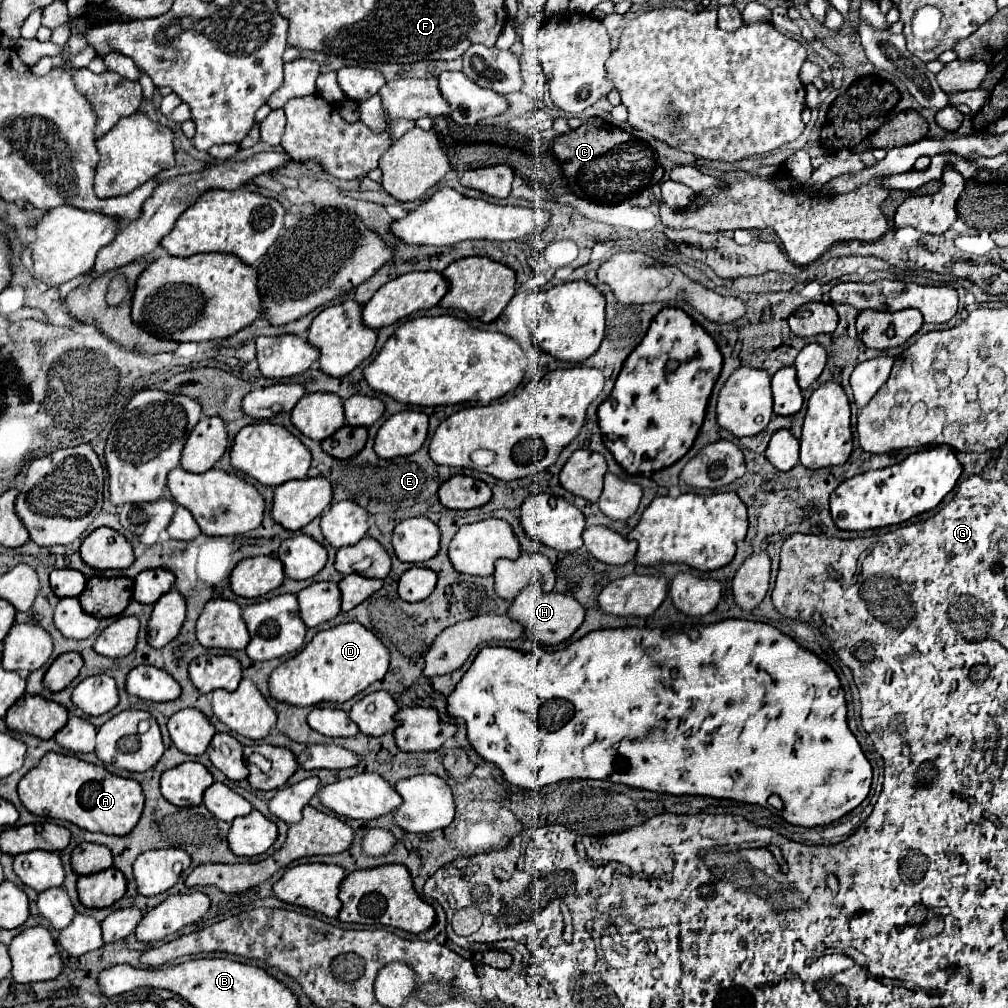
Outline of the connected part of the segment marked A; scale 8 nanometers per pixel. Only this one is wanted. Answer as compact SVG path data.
M47 752L41 762L19 780L19 798L25 808L37 816L67 820L83 830L115 836L125 836L135 828L145 804L137 780L115 776L103 766L59 752Z

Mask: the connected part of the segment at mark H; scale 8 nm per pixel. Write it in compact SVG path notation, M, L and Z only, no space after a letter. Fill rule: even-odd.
M531 584L527 586L511 604L509 616L523 622L529 634L535 634L543 644L555 646L567 638L573 636L573 632L583 624L585 620L585 608L571 596L571 594L559 594L559 592L543 592L539 586Z

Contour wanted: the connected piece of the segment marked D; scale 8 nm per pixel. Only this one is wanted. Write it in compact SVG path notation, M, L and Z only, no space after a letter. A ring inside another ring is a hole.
M349 622L321 630L301 652L277 666L269 680L275 700L289 700L293 706L313 706L319 702L347 702L389 670L387 646L363 624Z

